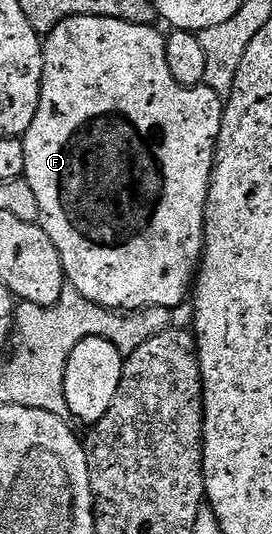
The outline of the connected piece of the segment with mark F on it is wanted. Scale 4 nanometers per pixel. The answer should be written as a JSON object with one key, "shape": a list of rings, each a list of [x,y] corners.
{"shape":[[[74,16],[58,24],[52,32],[46,33],[43,46],[43,85],[39,91],[37,114],[33,118],[27,133],[21,137],[25,146],[25,178],[29,182],[29,186],[33,186],[33,195],[37,198],[37,206],[41,206],[39,223],[42,224],[45,234],[49,234],[49,238],[53,238],[53,246],[57,246],[57,254],[61,254],[66,283],[74,291],[81,293],[85,298],[89,298],[89,302],[97,302],[97,306],[114,308],[117,312],[136,312],[139,308],[148,308],[149,306],[161,306],[162,308],[175,310],[178,309],[178,304],[186,296],[188,299],[203,258],[203,219],[205,218],[205,206],[207,205],[207,195],[211,185],[211,171],[215,168],[215,149],[219,147],[219,135],[221,134],[221,122],[223,121],[223,109],[225,107],[224,97],[218,96],[212,88],[206,86],[186,88],[181,86],[181,82],[177,82],[177,78],[173,78],[173,74],[169,74],[169,58],[165,58],[167,36],[164,33],[159,33],[157,29],[158,27],[149,24],[134,24],[117,18]]]}

